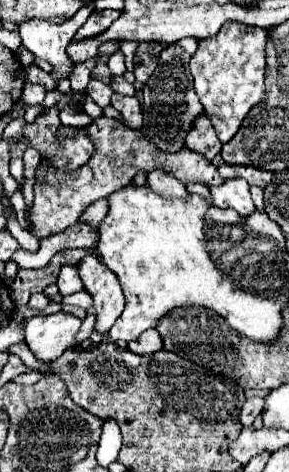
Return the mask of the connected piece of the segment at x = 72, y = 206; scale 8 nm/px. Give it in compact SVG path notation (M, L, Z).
M97 118L91 126L85 128L95 144L95 156L81 168L71 174L61 174L61 170L45 170L45 162L41 162L37 170L37 184L35 184L35 202L33 202L33 236L45 238L47 234L57 234L59 230L65 230L73 226L79 218L79 214L91 206L95 200L105 198L107 194L123 188L133 180L133 176L139 170L157 170L163 168L167 172L173 172L175 178L179 178L183 184L187 182L201 182L207 186L219 186L223 178L217 174L217 168L205 160L205 156L181 148L177 152L163 152L153 142L149 142L141 130L133 130L123 126L121 122L113 118Z

